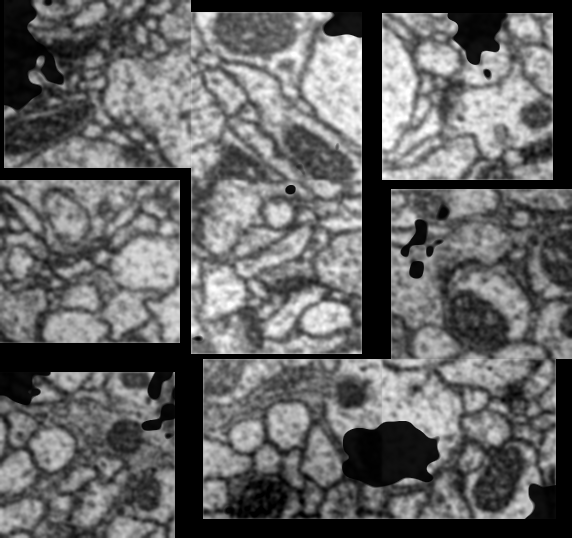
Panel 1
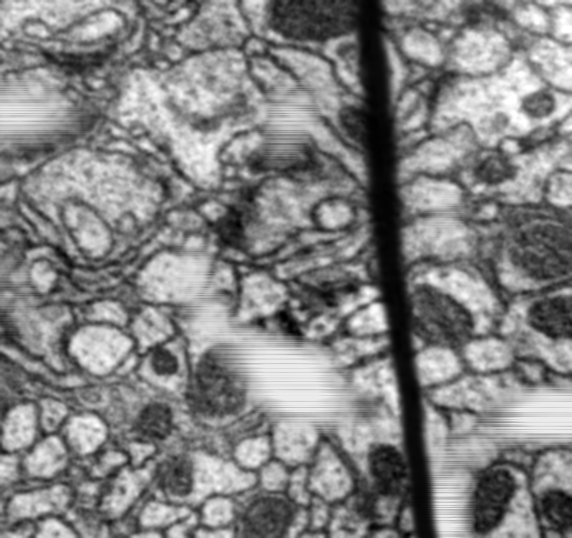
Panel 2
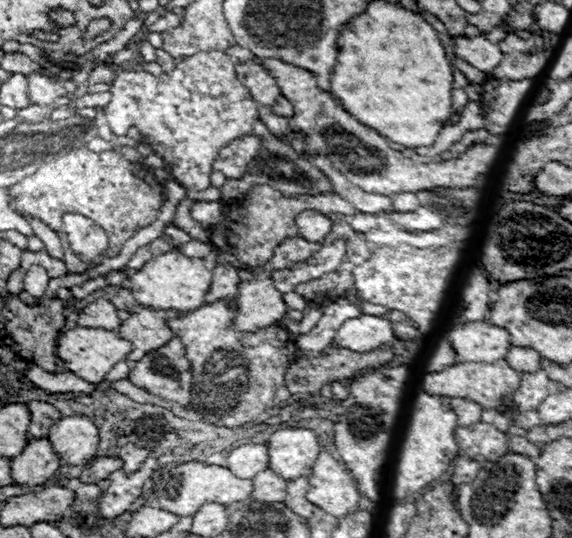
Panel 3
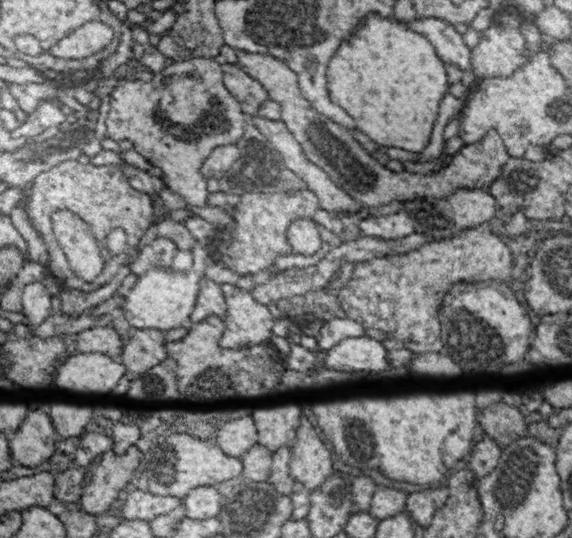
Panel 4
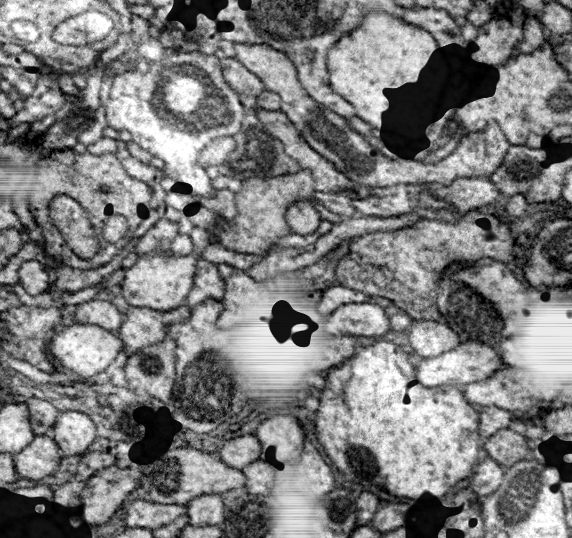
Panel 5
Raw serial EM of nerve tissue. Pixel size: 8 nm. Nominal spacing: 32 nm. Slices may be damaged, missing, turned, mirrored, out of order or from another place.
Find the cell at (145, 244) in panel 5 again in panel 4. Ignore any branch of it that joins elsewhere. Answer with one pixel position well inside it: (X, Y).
(161, 253)

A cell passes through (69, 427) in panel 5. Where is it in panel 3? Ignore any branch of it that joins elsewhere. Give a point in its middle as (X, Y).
(75, 438)

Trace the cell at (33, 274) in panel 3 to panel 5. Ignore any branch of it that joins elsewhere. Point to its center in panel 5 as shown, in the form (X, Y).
(34, 277)

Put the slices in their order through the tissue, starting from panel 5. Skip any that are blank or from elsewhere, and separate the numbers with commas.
5, 4, 2, 1, 3

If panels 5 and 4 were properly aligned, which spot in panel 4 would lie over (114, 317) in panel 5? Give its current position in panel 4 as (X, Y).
(117, 343)

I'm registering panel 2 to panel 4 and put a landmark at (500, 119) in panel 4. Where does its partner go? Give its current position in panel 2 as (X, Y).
(474, 113)

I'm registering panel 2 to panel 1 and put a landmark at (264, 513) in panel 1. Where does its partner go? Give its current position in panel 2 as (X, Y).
(268, 530)

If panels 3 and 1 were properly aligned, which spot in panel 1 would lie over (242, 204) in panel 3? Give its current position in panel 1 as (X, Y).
(208, 194)

